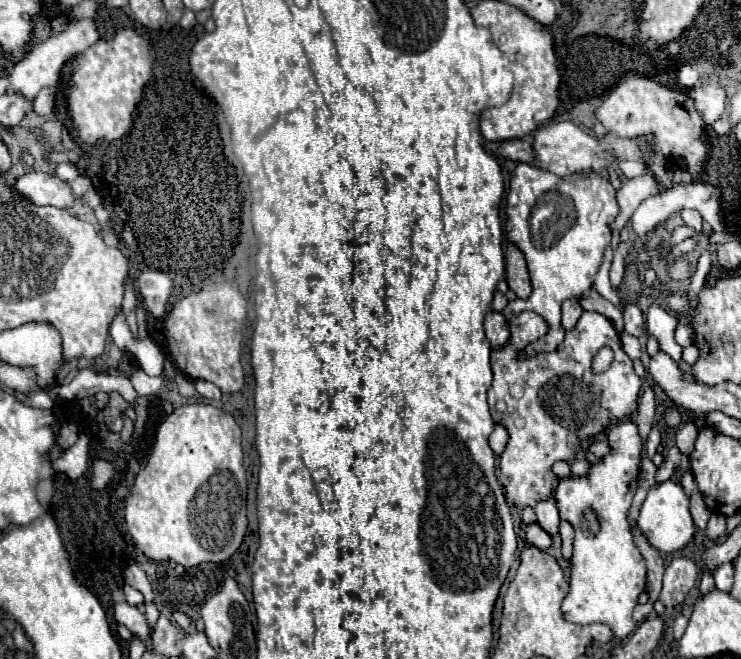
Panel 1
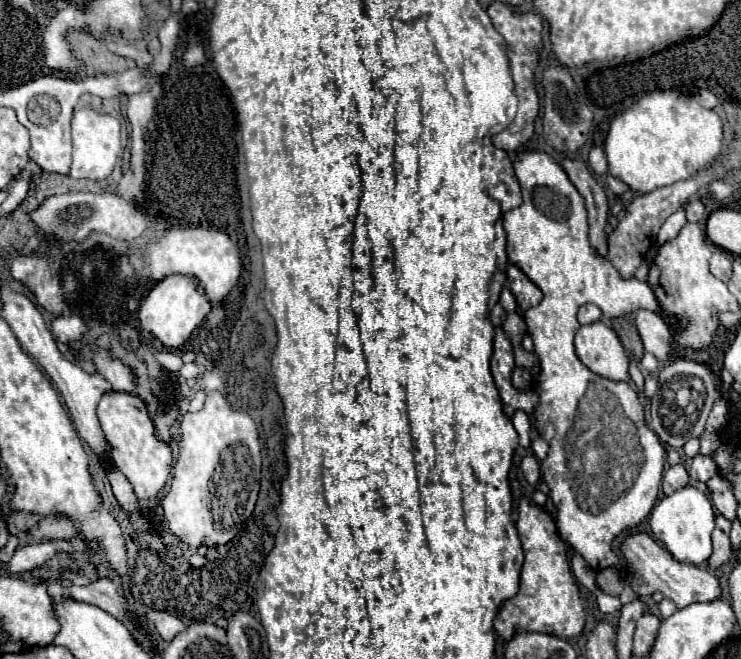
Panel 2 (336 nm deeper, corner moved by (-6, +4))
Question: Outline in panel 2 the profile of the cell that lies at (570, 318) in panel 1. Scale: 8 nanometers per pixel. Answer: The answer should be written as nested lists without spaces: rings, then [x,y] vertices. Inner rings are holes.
[[[583,304],[579,308],[579,324],[591,324],[591,322],[597,322],[601,318],[601,310],[595,306],[595,304]]]

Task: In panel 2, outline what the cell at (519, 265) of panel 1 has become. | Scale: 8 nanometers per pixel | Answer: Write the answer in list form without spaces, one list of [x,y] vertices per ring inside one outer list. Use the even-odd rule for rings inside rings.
[[[513,264],[507,266],[507,282],[521,310],[529,310],[541,302],[543,292]]]

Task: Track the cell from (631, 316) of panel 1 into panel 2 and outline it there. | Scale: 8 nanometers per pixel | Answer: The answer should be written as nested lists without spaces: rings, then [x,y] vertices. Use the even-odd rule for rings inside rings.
[[[645,352],[645,356],[641,358],[639,366],[641,366],[641,370],[643,370],[643,372],[647,372],[647,374],[655,374],[655,372],[657,372],[657,368],[659,368],[659,362],[657,362],[657,358],[655,358],[653,354]]]

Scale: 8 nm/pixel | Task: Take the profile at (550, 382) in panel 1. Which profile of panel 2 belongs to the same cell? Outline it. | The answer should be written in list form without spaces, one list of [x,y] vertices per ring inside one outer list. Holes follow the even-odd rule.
[[[601,320],[577,330],[575,350],[591,372],[609,380],[629,380],[629,358],[615,332]]]

